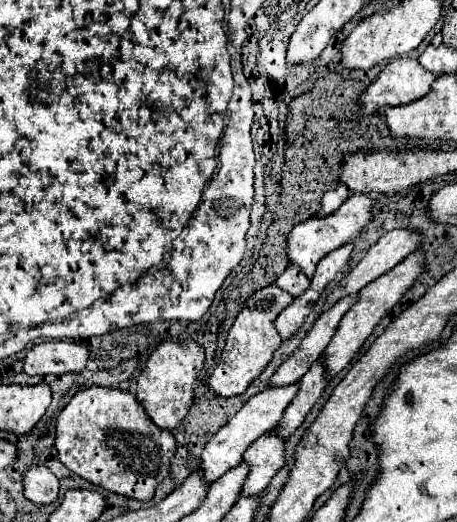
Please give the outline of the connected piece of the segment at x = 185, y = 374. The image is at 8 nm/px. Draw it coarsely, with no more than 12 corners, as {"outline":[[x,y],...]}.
{"outline":[[163,342],[137,378],[137,400],[163,430],[193,406],[203,346]]}

